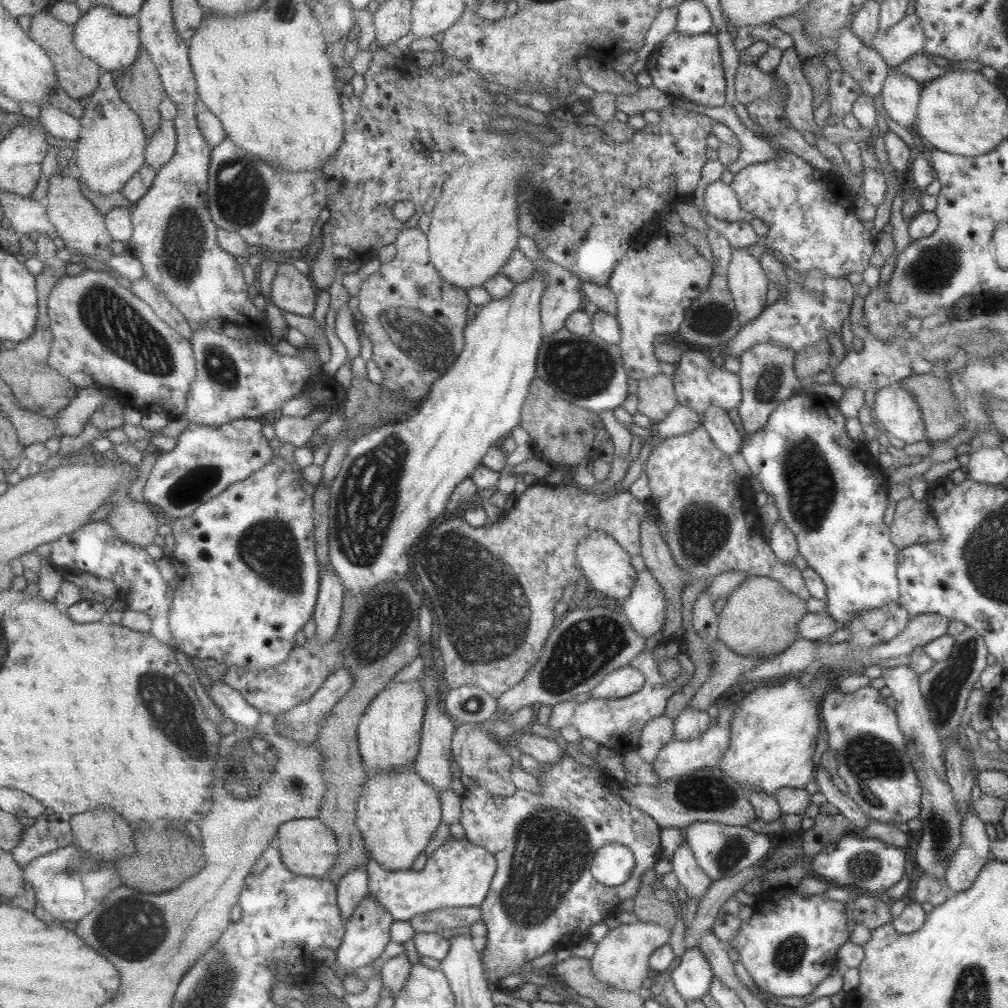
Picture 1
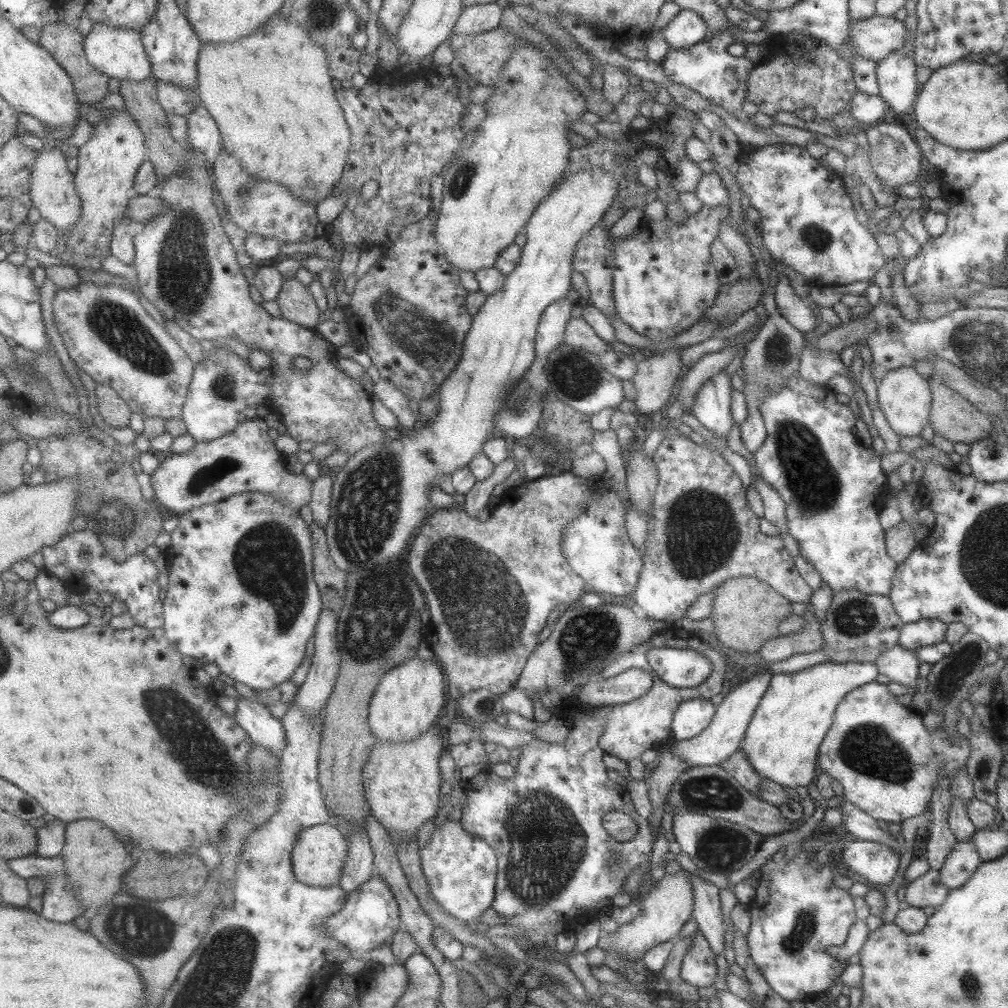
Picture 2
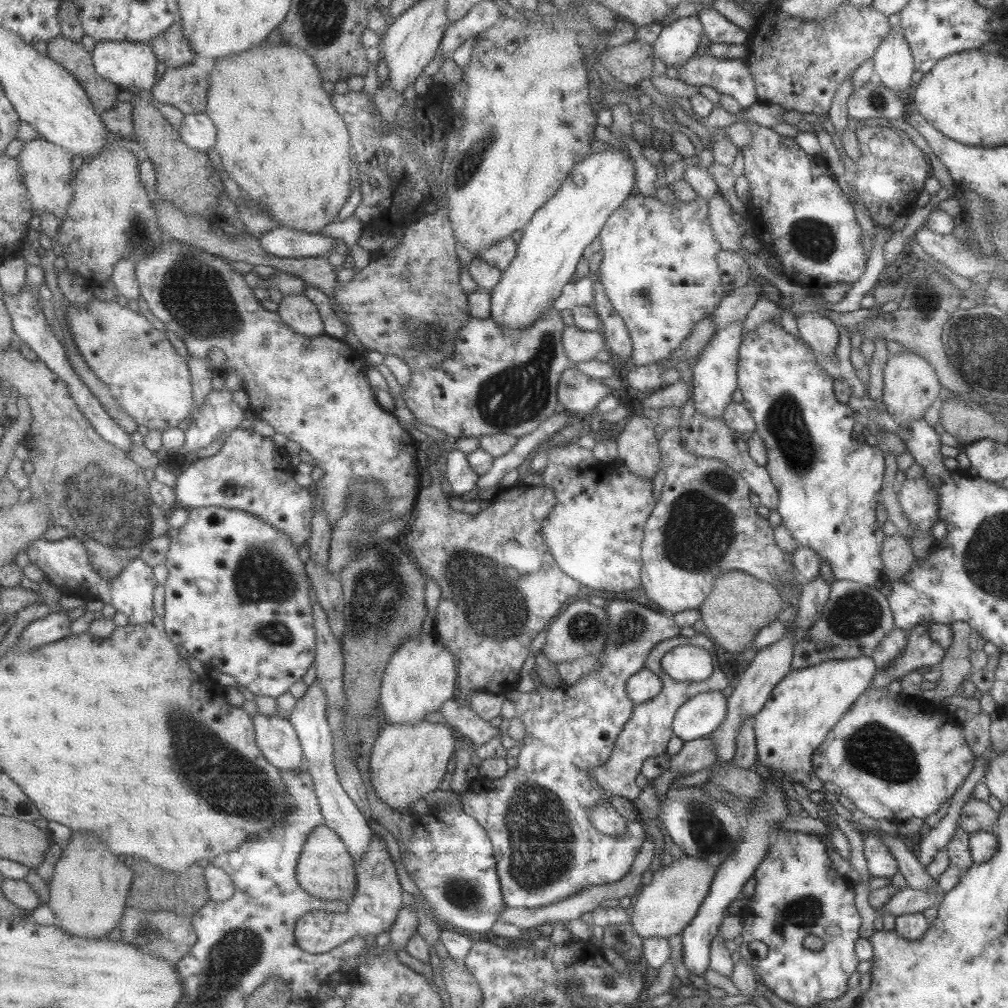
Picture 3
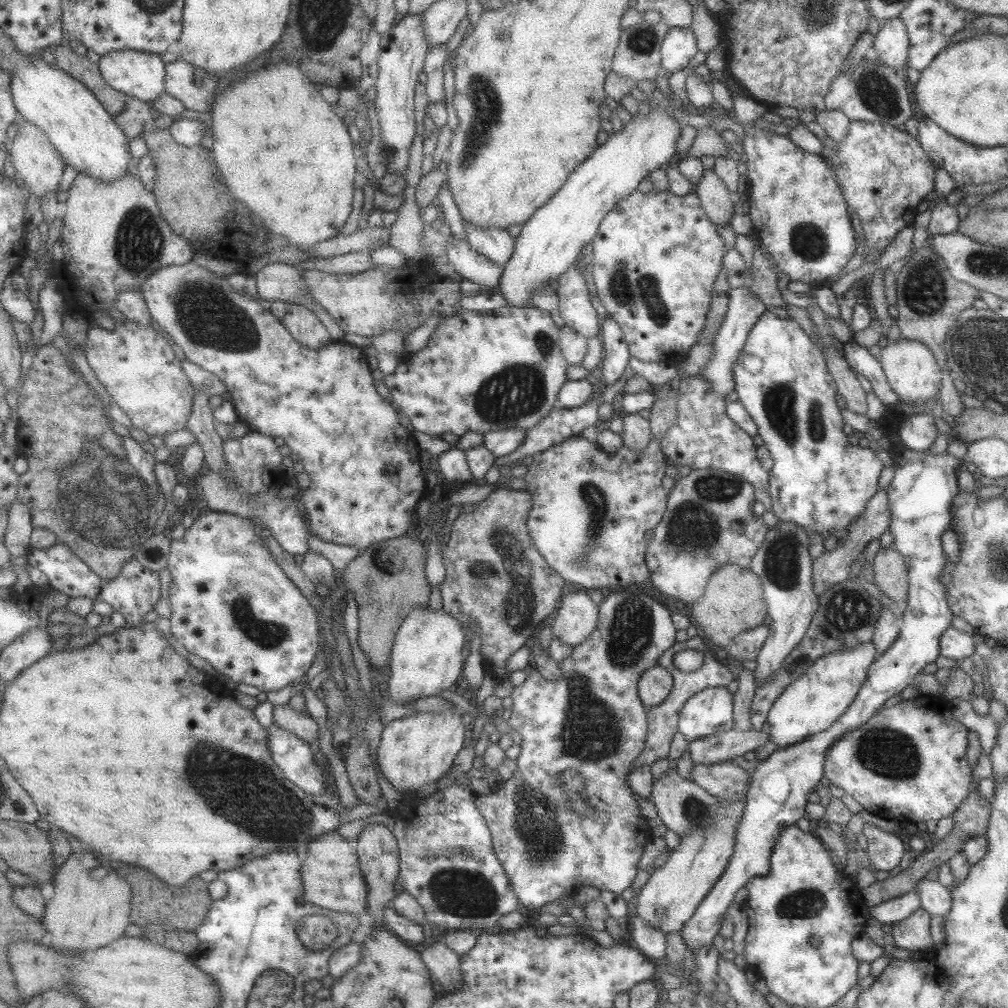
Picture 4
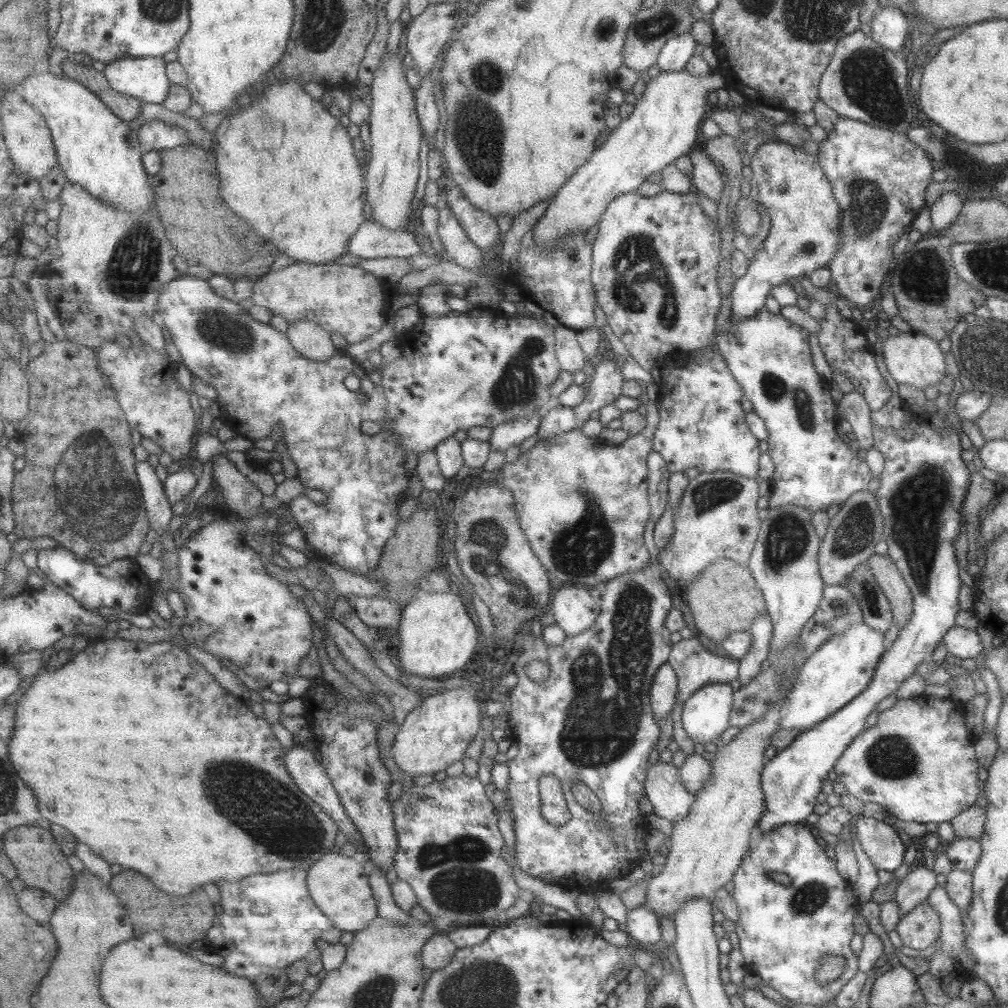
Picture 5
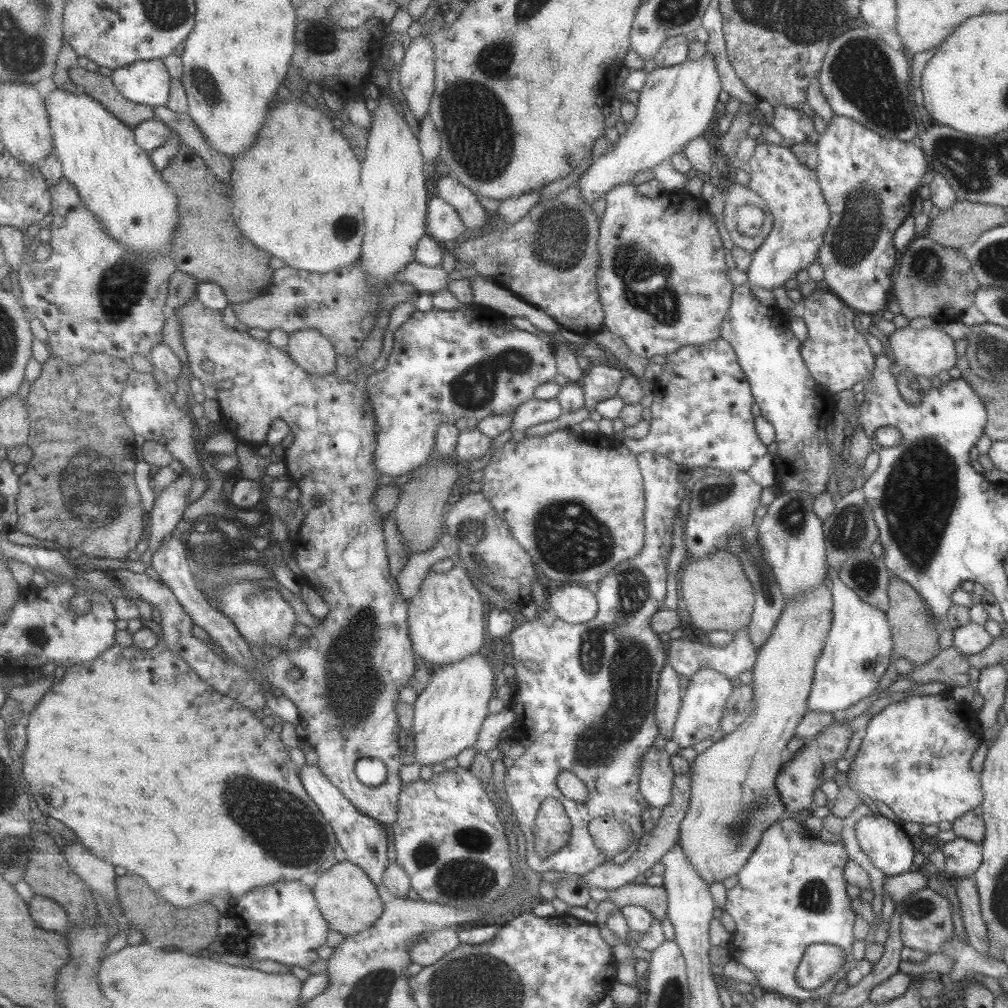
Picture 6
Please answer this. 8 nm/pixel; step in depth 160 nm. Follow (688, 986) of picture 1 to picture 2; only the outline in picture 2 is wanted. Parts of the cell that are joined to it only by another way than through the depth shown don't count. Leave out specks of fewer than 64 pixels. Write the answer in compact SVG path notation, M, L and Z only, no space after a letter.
M698 932L682 958L679 970L680 981L697 989L712 987L716 975L715 954L707 939Z

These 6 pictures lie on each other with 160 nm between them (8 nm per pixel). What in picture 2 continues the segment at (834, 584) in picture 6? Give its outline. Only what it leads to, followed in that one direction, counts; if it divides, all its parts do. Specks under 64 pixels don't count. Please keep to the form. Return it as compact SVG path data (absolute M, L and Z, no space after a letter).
M851 661L819 663L796 673L772 674L738 748L761 778L782 787L807 787L815 782L818 746L831 726L835 705L850 690L875 681L877 674L874 662Z

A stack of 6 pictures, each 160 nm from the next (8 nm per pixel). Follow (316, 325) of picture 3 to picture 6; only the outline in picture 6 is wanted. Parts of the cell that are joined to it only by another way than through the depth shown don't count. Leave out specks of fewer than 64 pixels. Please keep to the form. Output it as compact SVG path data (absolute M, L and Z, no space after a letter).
M301 329L288 334L286 350L289 358L311 376L327 376L335 372L337 354L331 343L318 330Z

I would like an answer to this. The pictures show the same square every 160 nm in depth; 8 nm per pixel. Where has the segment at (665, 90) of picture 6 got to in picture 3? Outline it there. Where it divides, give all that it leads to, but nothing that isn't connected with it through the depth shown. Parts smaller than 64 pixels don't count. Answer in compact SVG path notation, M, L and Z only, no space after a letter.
M612 144L609 150L589 154L575 164L557 192L538 208L522 228L516 253L502 270L490 293L489 318L506 328L523 328L553 306L561 288L575 274L584 248L599 234L607 217L629 197L633 161Z

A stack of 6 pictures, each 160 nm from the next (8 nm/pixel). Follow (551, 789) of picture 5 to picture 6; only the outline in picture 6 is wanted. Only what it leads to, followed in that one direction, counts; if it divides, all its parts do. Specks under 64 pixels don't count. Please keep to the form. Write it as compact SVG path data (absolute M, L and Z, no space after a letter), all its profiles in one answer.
M546 796L539 805L533 823L533 846L537 858L547 858L555 854L571 836L570 818L564 811L564 806Z

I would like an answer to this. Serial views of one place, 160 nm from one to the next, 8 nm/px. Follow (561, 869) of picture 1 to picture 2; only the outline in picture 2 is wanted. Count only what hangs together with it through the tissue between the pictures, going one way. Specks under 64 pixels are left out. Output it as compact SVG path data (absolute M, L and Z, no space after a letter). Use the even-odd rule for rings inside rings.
M570 696L561 700L561 707L554 713L565 721L565 739L559 743L536 739L532 744L523 746L516 775L509 779L497 777L486 769L466 779L465 804L461 808L459 820L463 831L483 840L493 850L496 857L496 880L495 898L490 908L507 919L508 924L523 928L529 954L543 946L547 938L555 937L558 933L549 928L551 923L562 924L575 916L593 911L601 901L624 893L623 883L645 861L647 854L652 852L654 843L647 819L633 810L628 791L606 775L601 759L604 751L598 745L602 731L598 707ZM574 716L582 718L581 724L574 723ZM611 809L625 810L636 822L637 830L631 840L618 842L603 830L602 818Z

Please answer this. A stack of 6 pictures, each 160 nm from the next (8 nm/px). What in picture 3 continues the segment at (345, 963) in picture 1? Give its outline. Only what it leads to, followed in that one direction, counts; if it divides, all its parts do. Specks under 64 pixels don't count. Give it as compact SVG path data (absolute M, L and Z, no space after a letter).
M371 836L367 851L359 857L355 879L355 894L347 905L347 913L310 911L303 913L296 920L294 939L301 950L311 954L327 953L331 949L340 948L345 941L351 940L354 936L376 936L391 928L397 913L405 905L406 895L399 887L385 842L378 836Z

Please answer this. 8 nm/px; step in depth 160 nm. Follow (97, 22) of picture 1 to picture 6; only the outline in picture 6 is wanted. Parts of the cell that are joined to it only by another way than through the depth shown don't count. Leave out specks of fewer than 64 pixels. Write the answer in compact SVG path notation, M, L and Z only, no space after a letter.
M164 59L140 60L111 74L118 89L133 102L149 106L168 106L172 76Z

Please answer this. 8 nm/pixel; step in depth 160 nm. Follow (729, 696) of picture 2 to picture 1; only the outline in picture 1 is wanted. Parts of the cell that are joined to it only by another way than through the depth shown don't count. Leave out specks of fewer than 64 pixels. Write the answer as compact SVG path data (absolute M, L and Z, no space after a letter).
M725 705L718 710L717 723L709 724L707 730L693 740L680 741L671 739L663 748L659 749L657 756L650 762L652 771L658 776L658 780L665 781L674 776L683 776L688 772L697 770L703 767L716 766L721 758L723 751L727 748L730 726L728 722L732 717L732 705Z

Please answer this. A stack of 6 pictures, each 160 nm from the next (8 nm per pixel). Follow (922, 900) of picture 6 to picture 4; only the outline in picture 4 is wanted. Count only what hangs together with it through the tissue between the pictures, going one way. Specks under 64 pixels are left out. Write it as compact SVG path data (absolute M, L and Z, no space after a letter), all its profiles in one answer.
M917 908L909 917L892 924L894 946L909 951L927 950L933 946L929 928L930 918L925 910Z

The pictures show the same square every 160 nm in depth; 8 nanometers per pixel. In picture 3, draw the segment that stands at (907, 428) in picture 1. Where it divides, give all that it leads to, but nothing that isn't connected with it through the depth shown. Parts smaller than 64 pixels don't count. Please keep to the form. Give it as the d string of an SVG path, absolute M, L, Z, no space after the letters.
M907 350L888 354L883 368L881 398L886 413L897 421L898 426L921 419L928 406L937 405L942 391L935 371L919 354Z

